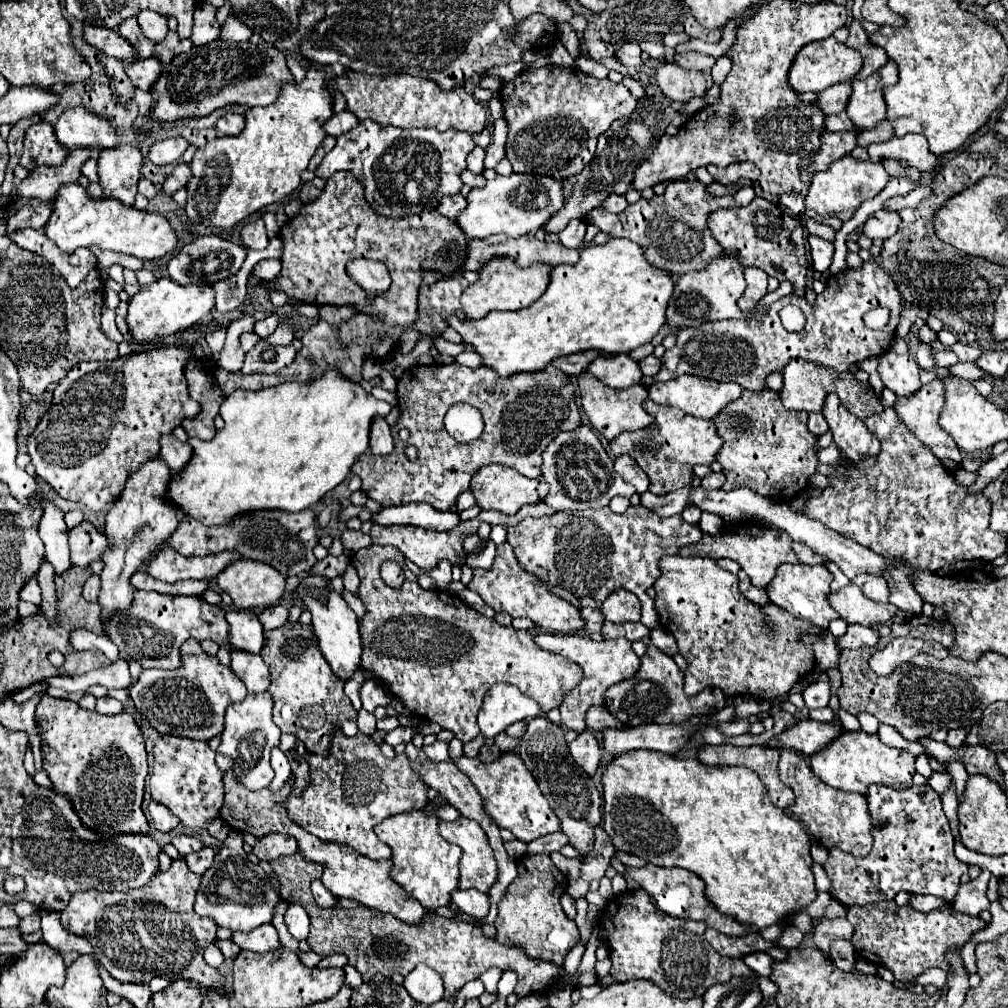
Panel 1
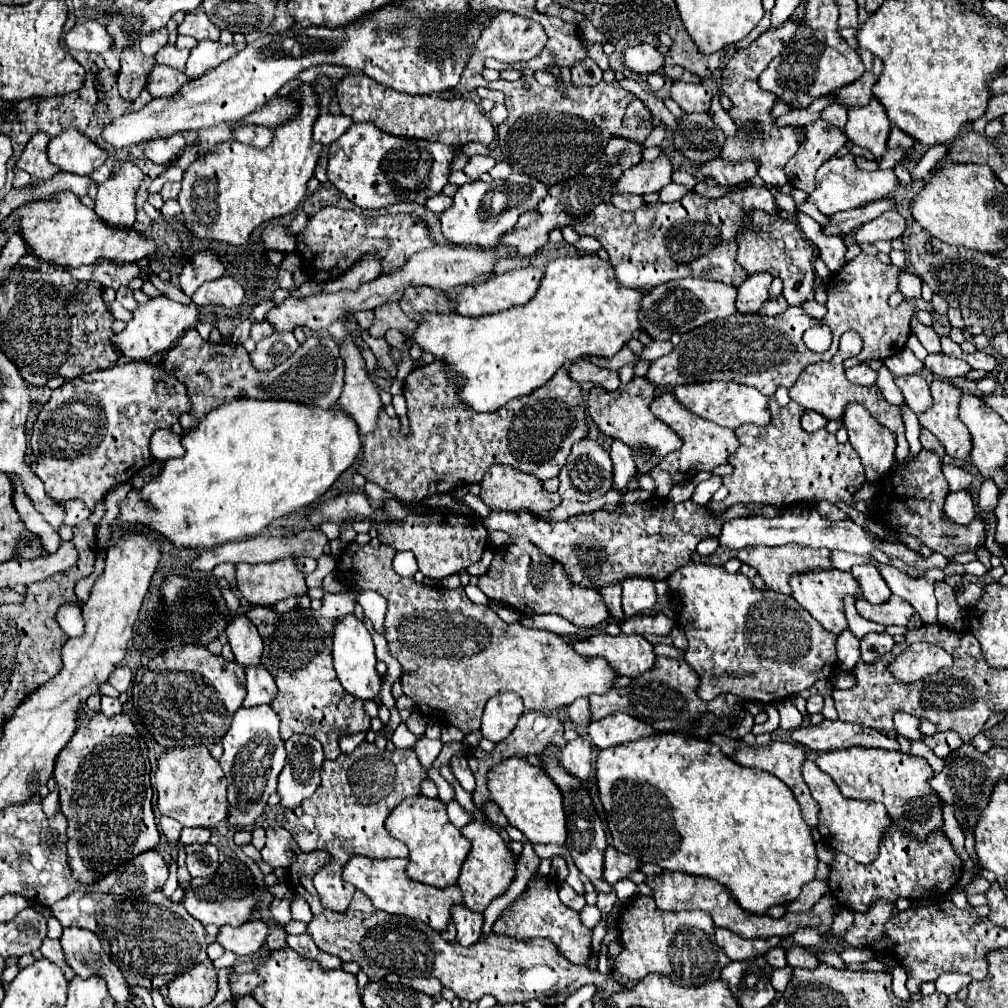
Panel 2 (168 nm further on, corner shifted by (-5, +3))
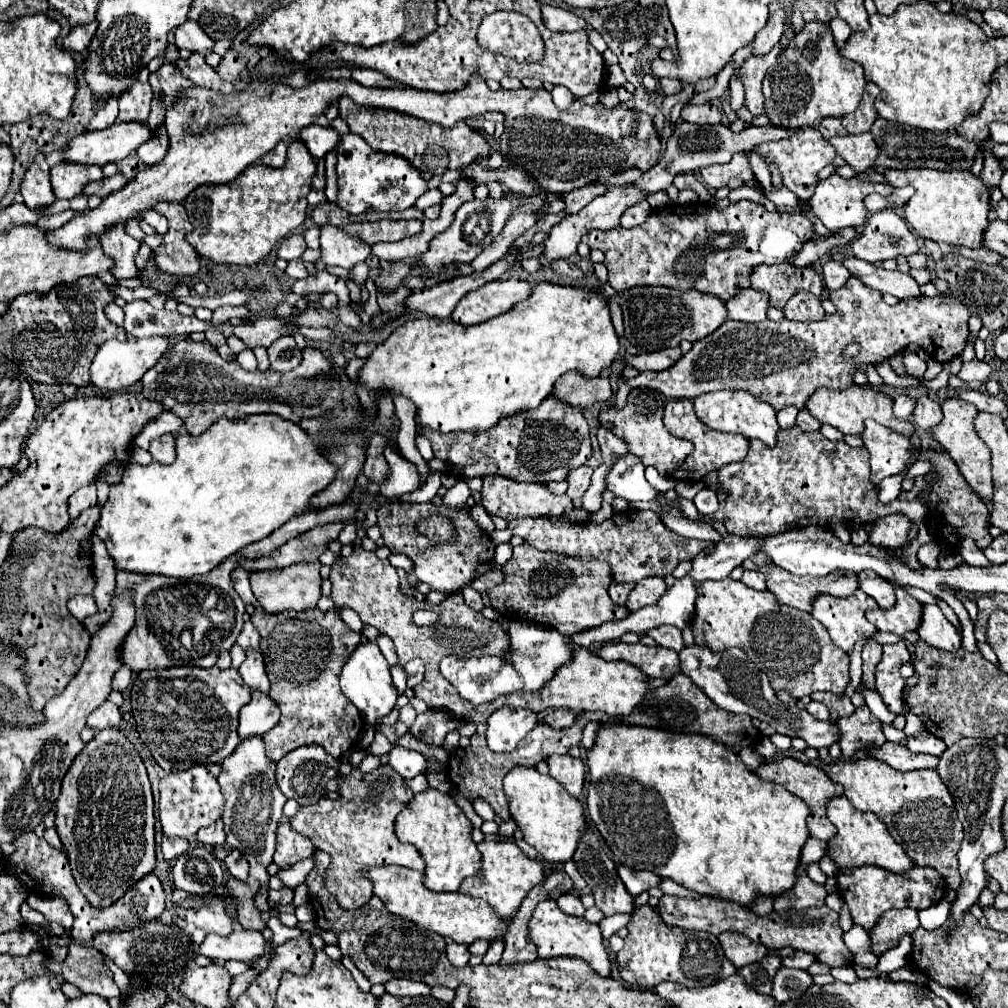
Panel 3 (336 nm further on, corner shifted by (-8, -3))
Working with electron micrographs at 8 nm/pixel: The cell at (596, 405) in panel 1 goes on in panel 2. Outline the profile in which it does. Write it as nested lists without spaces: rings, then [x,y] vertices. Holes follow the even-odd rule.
[[[634,377],[626,389],[618,389],[618,391],[604,391],[602,387],[594,387],[590,391],[590,401],[588,403],[588,411],[590,417],[594,419],[594,423],[598,425],[598,429],[612,437],[612,439],[622,439],[626,445],[630,445],[630,449],[634,451],[634,459],[636,459],[636,467],[640,473],[648,473],[656,463],[660,463],[662,457],[666,457],[668,453],[676,451],[682,447],[682,439],[660,419],[656,419],[650,411],[650,403],[656,395],[656,387],[644,379],[644,377]],[[642,449],[648,449],[652,455],[648,459],[642,457]]]

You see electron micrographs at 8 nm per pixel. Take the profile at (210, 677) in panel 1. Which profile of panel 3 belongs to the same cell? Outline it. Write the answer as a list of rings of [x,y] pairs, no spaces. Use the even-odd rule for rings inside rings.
[[[219,667],[141,671],[131,689],[131,705],[139,737],[165,771],[183,771],[195,763],[221,763],[231,755],[239,743],[237,715],[249,699],[251,689],[233,667],[225,671]]]

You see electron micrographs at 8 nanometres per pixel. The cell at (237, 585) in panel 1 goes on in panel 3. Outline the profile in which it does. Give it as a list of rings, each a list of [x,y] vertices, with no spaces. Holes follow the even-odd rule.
[[[295,563],[285,569],[271,569],[271,571],[253,571],[251,573],[251,591],[257,597],[259,605],[267,613],[281,613],[285,609],[311,609],[317,605],[321,597],[321,577],[319,577],[321,563]]]

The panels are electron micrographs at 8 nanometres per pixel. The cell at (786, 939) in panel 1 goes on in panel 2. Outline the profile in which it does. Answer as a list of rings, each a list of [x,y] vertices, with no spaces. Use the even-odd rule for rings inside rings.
[[[716,929],[716,941],[732,961],[748,961],[760,957],[770,947],[778,947],[782,939],[772,937],[772,939],[756,941],[756,939],[744,939],[728,929]]]

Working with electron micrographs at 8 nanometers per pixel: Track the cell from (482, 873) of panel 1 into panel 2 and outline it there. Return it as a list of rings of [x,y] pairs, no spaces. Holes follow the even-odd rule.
[[[472,821],[470,825],[466,825],[462,829],[462,833],[466,835],[466,839],[470,839],[472,851],[468,853],[468,857],[466,857],[464,865],[462,865],[462,873],[458,877],[458,887],[464,893],[466,907],[476,911],[476,913],[484,913],[486,907],[492,903],[492,899],[496,899],[496,897],[500,897],[502,893],[508,891],[510,883],[516,877],[516,861],[518,861],[518,857],[508,849],[508,845],[498,835],[498,831],[494,831],[488,825]]]

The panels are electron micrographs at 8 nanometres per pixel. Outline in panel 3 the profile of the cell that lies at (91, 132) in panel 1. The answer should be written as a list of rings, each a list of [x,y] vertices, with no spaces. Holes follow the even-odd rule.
[[[59,161],[51,167],[51,185],[53,185],[55,197],[63,197],[63,199],[77,197],[85,183],[99,181],[101,177],[103,173],[99,165]]]

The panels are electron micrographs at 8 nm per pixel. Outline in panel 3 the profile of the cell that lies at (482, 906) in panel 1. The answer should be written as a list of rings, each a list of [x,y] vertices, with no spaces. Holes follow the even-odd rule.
[[[451,943],[451,945],[447,945],[447,959],[449,959],[455,967],[467,965],[469,959],[471,959],[469,945],[465,945],[465,943]]]

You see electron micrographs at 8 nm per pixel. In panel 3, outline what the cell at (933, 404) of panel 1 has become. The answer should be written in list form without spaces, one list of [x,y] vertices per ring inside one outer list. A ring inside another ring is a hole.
[[[943,399],[941,403],[943,409],[943,421],[931,429],[933,439],[947,451],[947,455],[953,459],[953,463],[959,467],[961,475],[965,477],[965,481],[969,483],[969,487],[987,503],[991,503],[991,493],[993,493],[993,485],[991,485],[991,465],[989,465],[989,449],[987,445],[979,439],[975,427],[973,427],[973,419],[975,419],[975,405],[963,401],[963,399]]]

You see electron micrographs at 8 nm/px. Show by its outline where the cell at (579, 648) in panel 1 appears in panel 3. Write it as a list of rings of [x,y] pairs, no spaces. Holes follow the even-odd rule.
[[[621,641],[605,643],[597,655],[605,661],[627,661],[641,669],[647,677],[671,679],[679,671],[679,657],[675,651],[665,647],[645,647],[643,643],[627,645]]]

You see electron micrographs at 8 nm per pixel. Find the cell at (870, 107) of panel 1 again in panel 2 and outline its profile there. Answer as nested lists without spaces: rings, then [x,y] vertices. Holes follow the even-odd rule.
[[[872,99],[864,109],[850,109],[848,115],[850,117],[844,127],[848,141],[868,149],[878,161],[878,157],[882,157],[886,151],[890,133],[890,119],[884,107]]]

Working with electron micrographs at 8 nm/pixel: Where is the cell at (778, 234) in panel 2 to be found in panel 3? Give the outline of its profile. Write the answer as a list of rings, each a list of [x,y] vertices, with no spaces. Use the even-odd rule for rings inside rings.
[[[791,261],[779,265],[757,265],[751,273],[751,287],[769,293],[769,303],[783,309],[797,291],[821,295],[821,277],[813,267],[795,267]]]

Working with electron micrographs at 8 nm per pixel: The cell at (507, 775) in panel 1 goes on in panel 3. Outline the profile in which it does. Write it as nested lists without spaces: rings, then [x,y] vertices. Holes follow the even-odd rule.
[[[515,765],[503,779],[503,791],[509,801],[509,813],[517,827],[523,831],[523,839],[533,845],[545,861],[565,863],[573,857],[581,829],[585,827],[583,805],[577,797],[569,795],[553,777],[537,773],[535,767]]]

